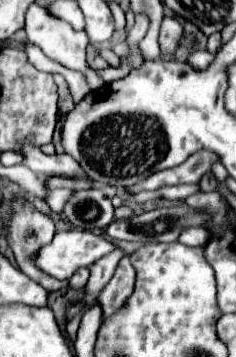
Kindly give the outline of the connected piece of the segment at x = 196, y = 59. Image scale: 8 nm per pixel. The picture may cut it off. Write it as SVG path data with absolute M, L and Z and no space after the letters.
M191 51L189 57L187 57L187 63L189 65L209 65L213 59L213 55L209 51Z

